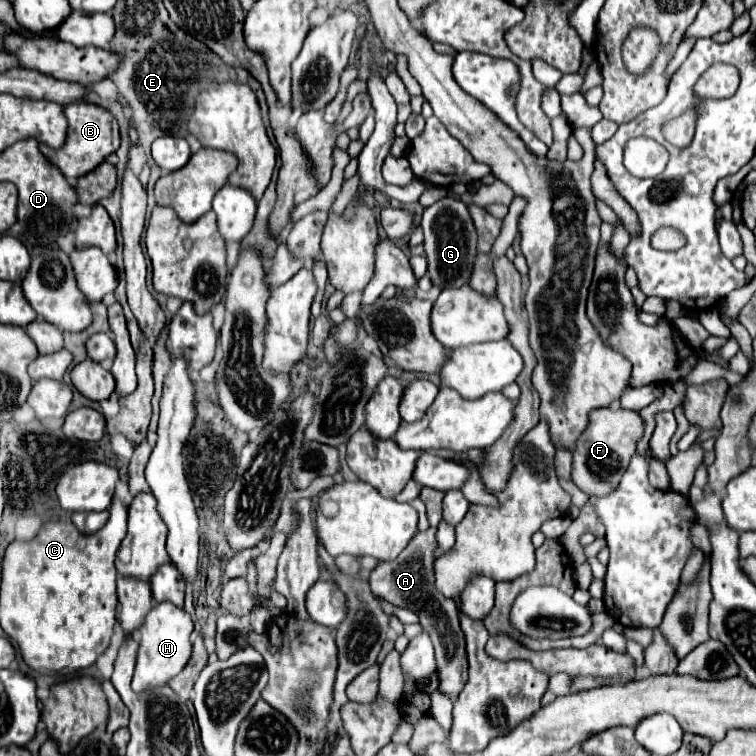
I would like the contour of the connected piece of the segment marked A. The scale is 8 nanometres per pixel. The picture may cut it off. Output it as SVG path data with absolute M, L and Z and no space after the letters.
M428 528L426 532L416 532L414 540L408 544L408 548L404 548L404 552L400 552L400 556L396 560L380 562L372 570L370 588L372 588L372 594L376 594L376 598L380 598L380 600L386 600L386 602L390 602L394 606L408 606L414 612L418 610L420 624L430 632L434 648L436 648L436 664L438 664L438 678L440 678L438 690L442 694L446 694L454 702L454 700L458 700L464 684L468 682L468 660L466 660L466 648L464 648L464 634L462 634L460 624L458 624L456 604L452 604L452 600L442 596L440 592L436 594L436 588L434 588L434 576L432 576L432 564L434 564L432 552L434 550L436 550L436 528Z

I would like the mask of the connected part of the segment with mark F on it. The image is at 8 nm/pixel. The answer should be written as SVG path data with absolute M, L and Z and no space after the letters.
M592 410L588 416L586 430L572 448L572 482L588 496L602 496L604 492L616 488L630 464L630 458L634 456L634 446L640 438L642 428L644 426L640 424L638 412L634 410Z

